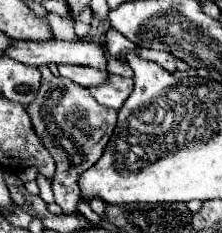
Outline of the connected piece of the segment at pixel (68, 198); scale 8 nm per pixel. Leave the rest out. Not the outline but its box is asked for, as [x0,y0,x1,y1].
[28,67,116,215]

